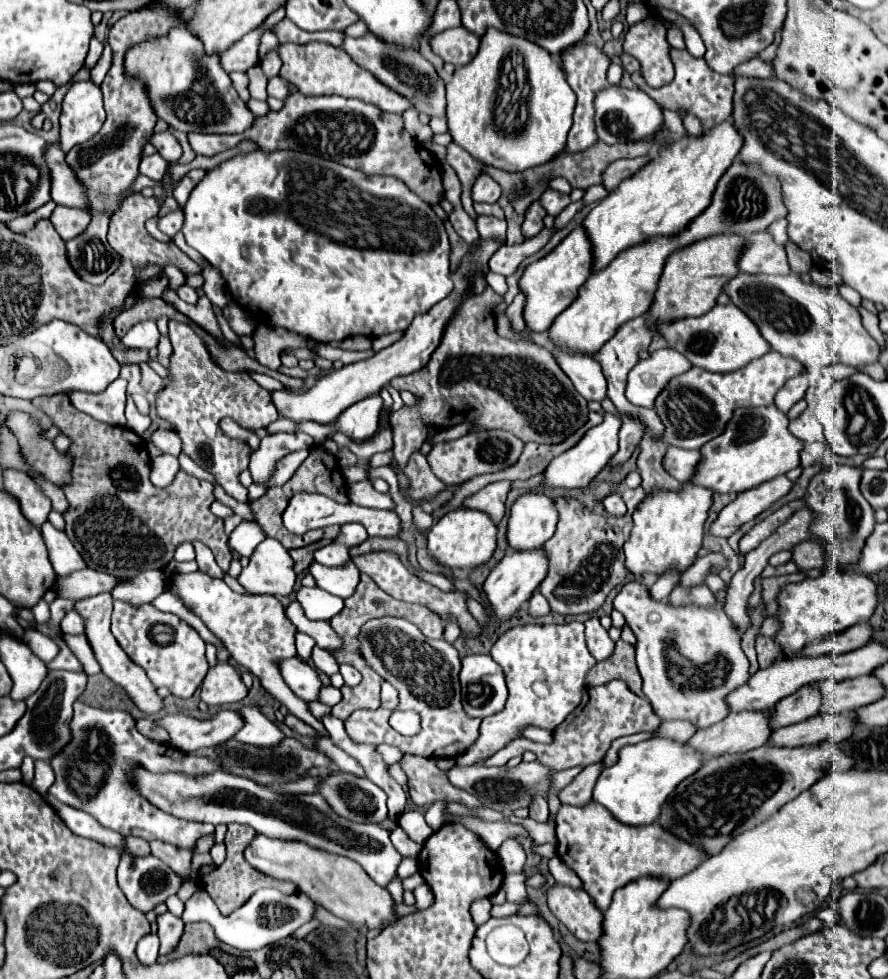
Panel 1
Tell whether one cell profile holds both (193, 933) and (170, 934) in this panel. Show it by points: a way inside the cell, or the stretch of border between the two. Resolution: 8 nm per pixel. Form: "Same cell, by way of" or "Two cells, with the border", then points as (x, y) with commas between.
Two cells, with the border (159, 956), (167, 956), (178, 947), (178, 944), (180, 943), (180, 940), (183, 936), (183, 929), (185, 923)

